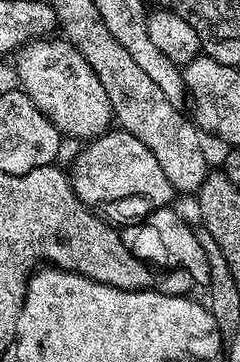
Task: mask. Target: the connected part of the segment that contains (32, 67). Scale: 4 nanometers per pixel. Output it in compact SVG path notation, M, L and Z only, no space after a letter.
M42 36L26 42L16 51L17 78L20 89L25 91L40 110L49 117L62 135L80 140L92 140L114 125L111 100L99 82L99 76L87 60L70 42L61 36Z

